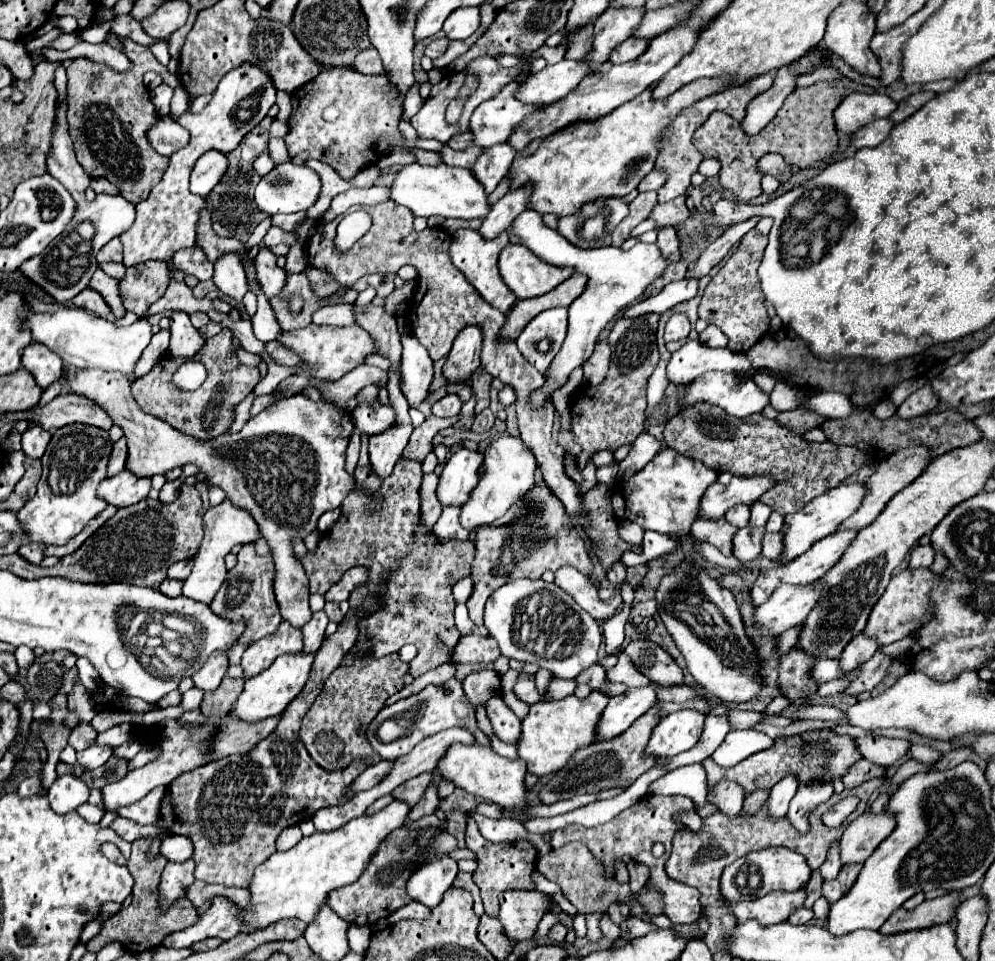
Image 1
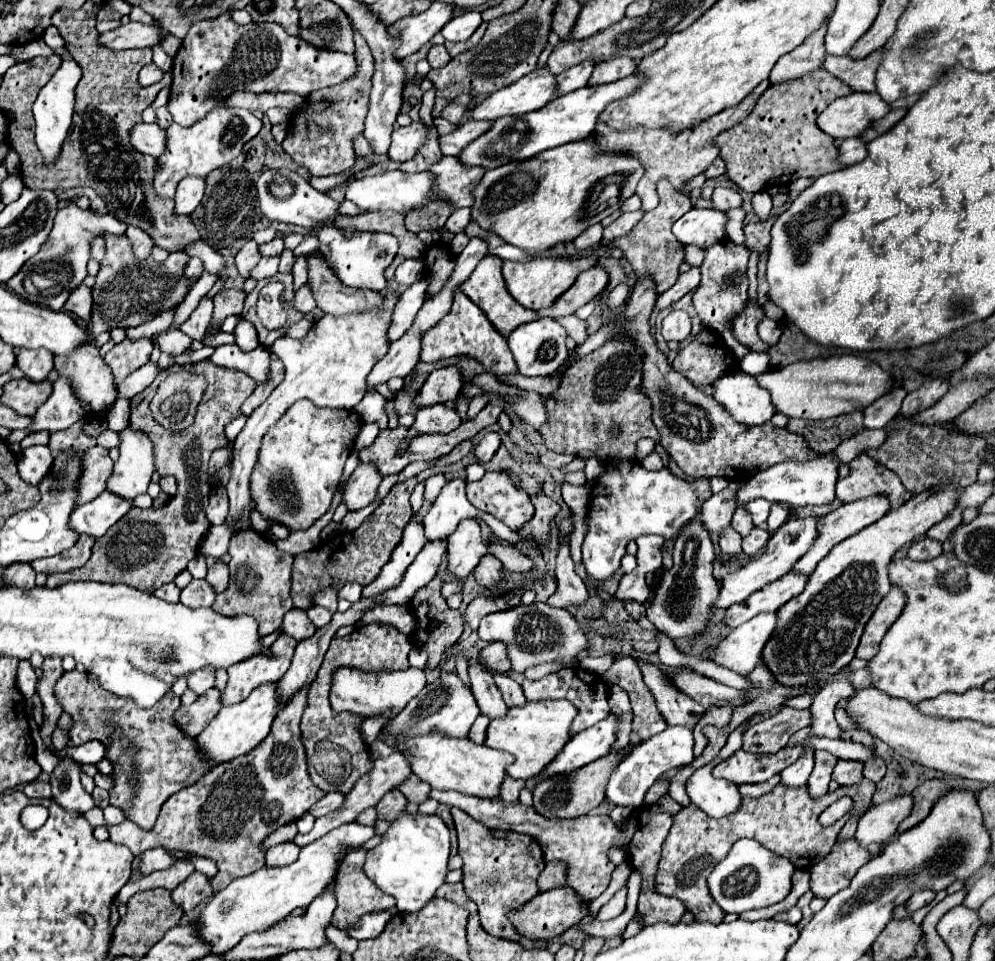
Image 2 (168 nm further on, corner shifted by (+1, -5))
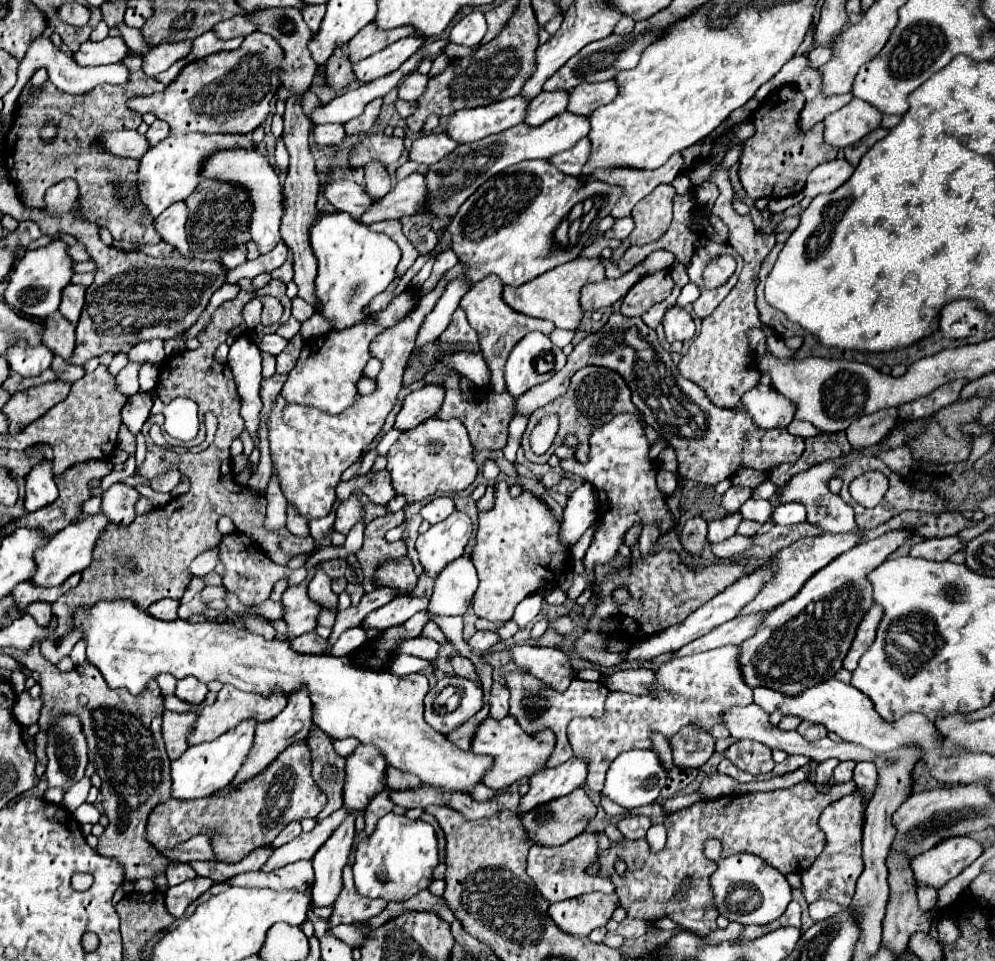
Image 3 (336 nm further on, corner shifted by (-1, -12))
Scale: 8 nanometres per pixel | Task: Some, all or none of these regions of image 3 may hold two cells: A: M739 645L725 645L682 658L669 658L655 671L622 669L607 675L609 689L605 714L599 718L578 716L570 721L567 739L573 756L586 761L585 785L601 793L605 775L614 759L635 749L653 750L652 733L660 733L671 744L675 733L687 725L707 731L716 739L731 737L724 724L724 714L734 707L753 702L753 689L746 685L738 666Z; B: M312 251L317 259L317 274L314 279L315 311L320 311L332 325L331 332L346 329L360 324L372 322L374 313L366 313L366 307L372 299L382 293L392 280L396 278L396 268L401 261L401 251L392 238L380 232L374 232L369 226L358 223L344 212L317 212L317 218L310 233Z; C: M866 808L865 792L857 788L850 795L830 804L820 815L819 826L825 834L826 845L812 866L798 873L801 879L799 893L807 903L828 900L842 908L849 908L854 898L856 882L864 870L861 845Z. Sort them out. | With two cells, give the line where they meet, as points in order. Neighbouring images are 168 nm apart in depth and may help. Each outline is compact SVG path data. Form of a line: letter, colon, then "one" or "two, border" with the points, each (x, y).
A: two, border (654, 671), (654, 680), (645, 693), (609, 692)
B: one
C: one

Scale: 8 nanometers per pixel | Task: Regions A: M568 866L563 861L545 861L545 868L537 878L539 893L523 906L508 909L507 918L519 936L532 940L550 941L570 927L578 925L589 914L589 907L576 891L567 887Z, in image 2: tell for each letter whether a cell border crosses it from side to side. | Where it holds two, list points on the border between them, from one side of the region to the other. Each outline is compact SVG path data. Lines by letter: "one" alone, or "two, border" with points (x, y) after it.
A: two, border (567, 887), (553, 887), (539, 893)

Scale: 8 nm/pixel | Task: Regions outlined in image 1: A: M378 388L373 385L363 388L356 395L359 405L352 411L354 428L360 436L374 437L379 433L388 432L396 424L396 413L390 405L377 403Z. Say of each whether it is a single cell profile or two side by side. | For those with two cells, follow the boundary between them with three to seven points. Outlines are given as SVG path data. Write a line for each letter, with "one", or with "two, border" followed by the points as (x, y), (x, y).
A: one

